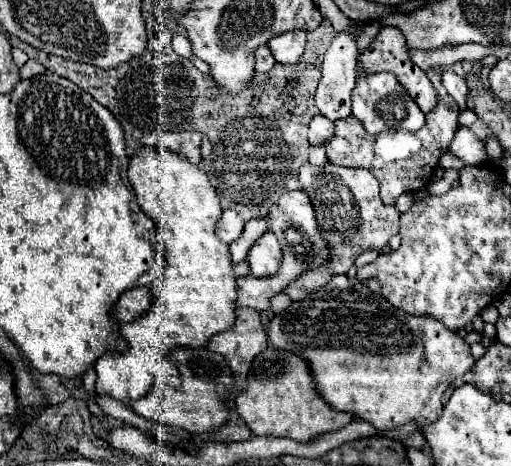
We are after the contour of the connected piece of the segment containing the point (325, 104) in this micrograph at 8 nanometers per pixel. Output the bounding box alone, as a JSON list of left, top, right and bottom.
[316,32,358,122]

